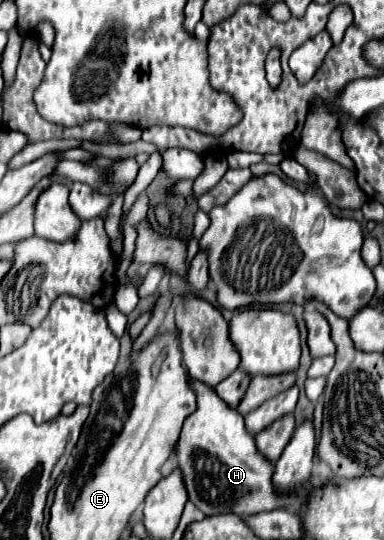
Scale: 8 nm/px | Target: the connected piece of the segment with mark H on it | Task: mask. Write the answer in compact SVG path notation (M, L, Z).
M188 377L192 391L196 391L196 411L186 417L182 425L182 433L178 445L174 447L174 455L178 467L182 471L182 479L188 491L190 501L204 513L204 515L218 515L218 513L236 513L236 515L250 515L260 511L272 509L300 509L302 501L306 499L312 487L322 487L318 475L312 475L310 481L292 495L278 495L272 489L272 463L258 455L254 445L254 437L244 431L244 417L222 403L212 387L202 381Z

